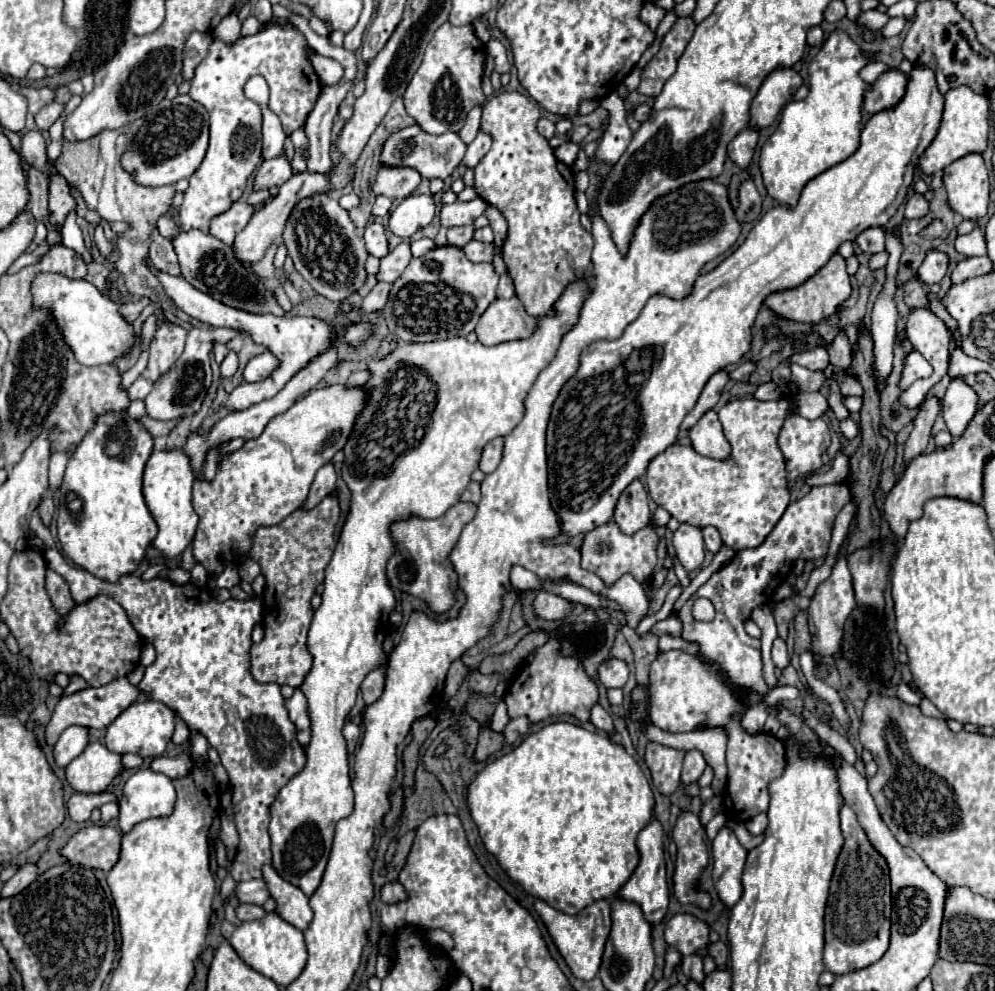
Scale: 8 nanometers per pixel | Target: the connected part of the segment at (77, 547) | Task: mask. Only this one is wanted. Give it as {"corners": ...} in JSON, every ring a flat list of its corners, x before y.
{"corners":[[107,412,95,420,95,426,85,434,67,462,57,518,59,542,63,552,75,564,107,582,117,582,123,574,131,574,143,560,147,546,157,536,157,524,141,494,143,468,151,452,153,438,137,420,129,418,127,412]]}

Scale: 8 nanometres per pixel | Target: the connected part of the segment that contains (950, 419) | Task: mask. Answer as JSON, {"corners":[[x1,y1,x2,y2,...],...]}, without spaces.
{"corners":[[963,378,951,380,943,398,943,420,951,436,961,436,965,432,969,420,977,412,977,400,979,396]]}

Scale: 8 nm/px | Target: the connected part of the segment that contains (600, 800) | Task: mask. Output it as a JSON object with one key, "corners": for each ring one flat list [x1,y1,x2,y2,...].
{"corners":[[553,722,549,726,543,726,539,732,527,736,511,752,487,762,485,768,481,772,477,772,475,778,471,780,471,784,467,786,467,804,469,804,469,814,471,814,473,822,477,824,477,830,483,840,485,850,497,858,497,862,505,870,505,874,513,882,521,884,527,894,545,900,549,906,553,906,565,914,577,914,597,900,615,898,617,890,629,880,629,876,633,874,633,870,639,864,639,852,635,846,635,838,637,838,639,830,643,830,651,822,655,802,653,802,653,792,651,792,647,778,643,776,637,762,623,750,623,746,611,742,607,738,607,734,603,734,603,732,589,732,571,722]]}

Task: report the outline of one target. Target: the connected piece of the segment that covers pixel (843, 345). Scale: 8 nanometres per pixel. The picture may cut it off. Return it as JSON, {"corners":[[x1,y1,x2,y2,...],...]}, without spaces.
{"corners":[[841,328,837,332,833,342,827,346,827,352,829,352,831,364,835,364,839,368,849,368,851,366,851,354,853,354,853,350,851,350,851,344,847,340,845,328]]}

